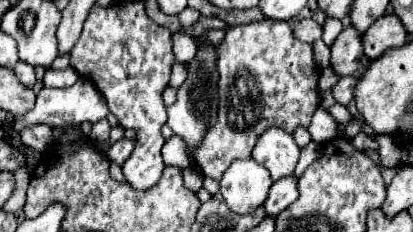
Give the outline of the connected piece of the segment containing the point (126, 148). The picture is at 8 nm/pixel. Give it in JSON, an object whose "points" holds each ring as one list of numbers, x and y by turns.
{"points":[[120,138,118,142,114,142,114,146,108,150,108,160,116,162,122,166,122,162,126,162,126,158,132,154,136,140,128,140,128,138]]}

